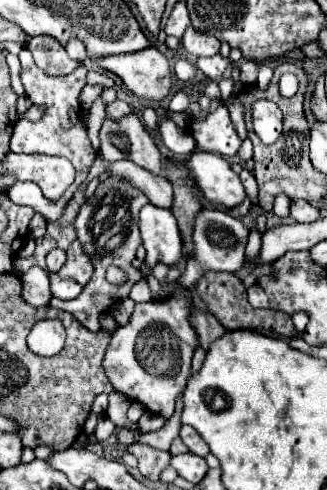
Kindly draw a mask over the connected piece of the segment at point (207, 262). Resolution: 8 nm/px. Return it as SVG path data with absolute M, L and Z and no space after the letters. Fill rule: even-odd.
M202 208L194 216L194 232L192 232L192 242L194 242L194 252L186 260L186 270L180 274L178 282L182 286L190 288L202 274L206 272L236 272L242 268L244 260L244 248L248 240L248 228L234 216L224 214L220 210L208 210Z

